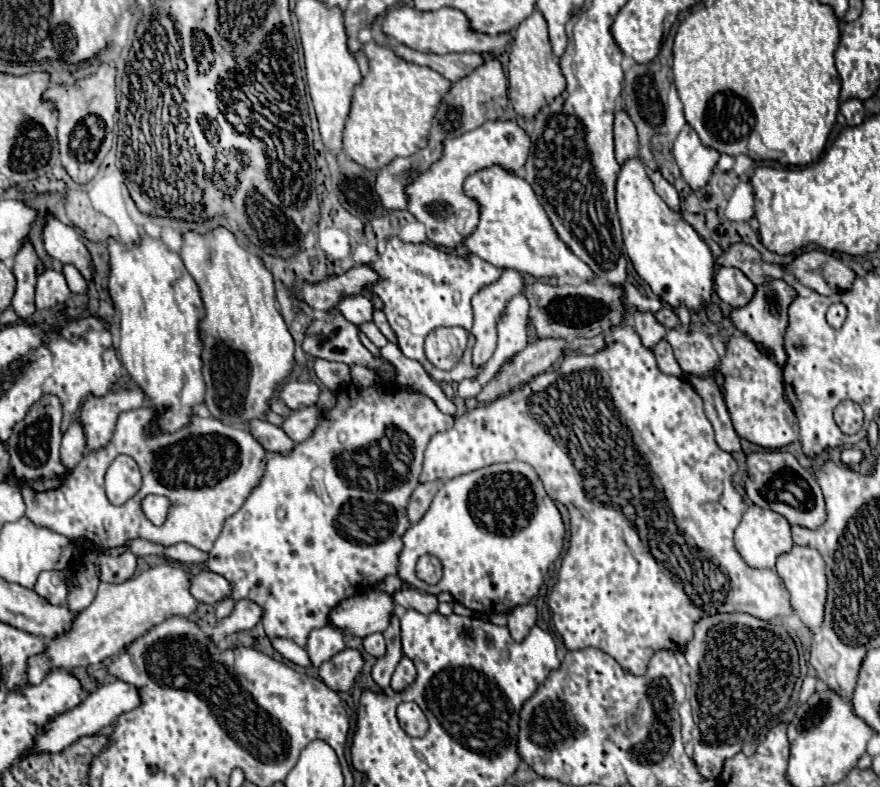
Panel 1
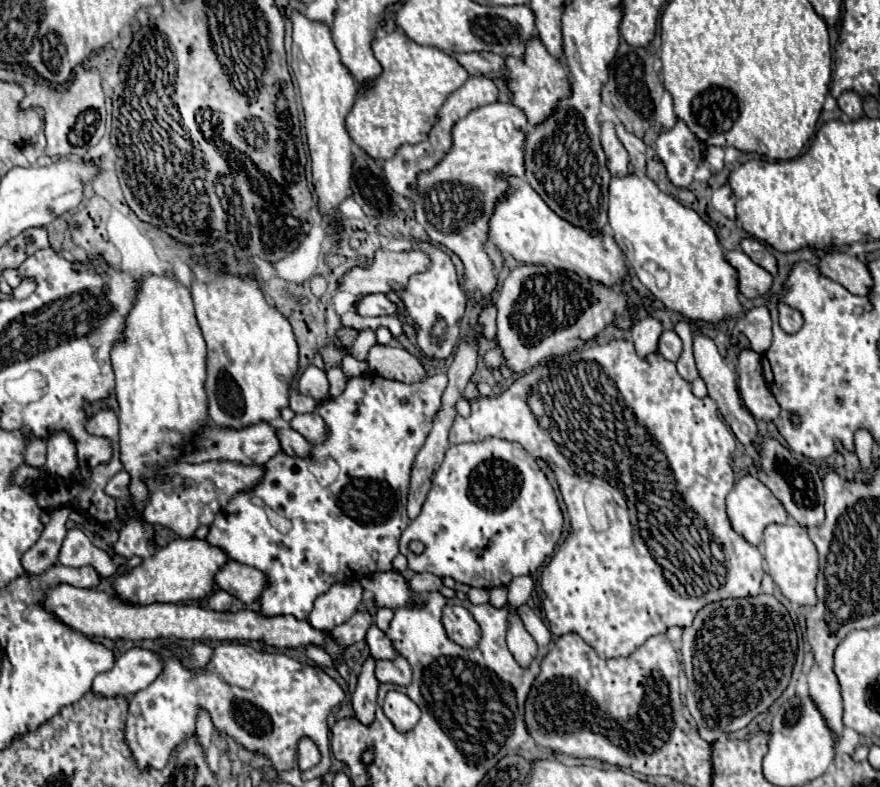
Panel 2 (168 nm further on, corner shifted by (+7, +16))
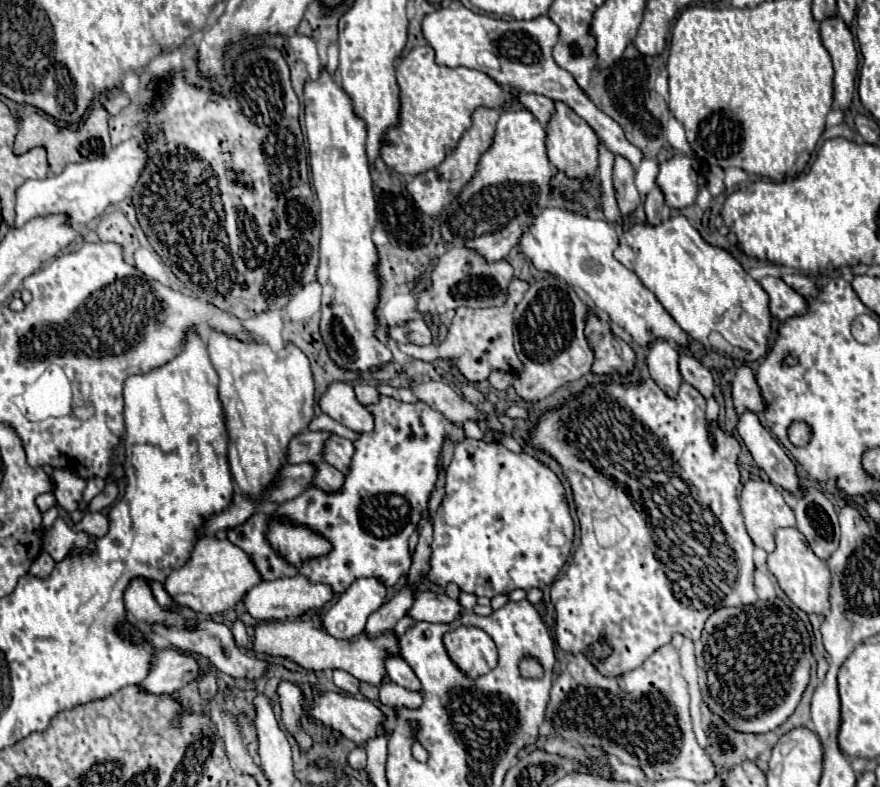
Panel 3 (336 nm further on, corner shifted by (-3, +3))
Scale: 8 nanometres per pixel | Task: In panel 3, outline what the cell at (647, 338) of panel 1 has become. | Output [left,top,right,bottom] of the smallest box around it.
[647,339,683,397]

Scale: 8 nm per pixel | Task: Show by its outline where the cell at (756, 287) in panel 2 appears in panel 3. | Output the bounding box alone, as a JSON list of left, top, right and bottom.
[759,277,807,321]

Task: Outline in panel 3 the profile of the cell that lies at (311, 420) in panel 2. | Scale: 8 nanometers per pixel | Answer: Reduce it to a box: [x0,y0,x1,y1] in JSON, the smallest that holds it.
[323,435,355,473]

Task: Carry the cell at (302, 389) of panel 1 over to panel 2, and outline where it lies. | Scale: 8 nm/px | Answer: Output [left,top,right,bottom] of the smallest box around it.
[299,366,329,402]

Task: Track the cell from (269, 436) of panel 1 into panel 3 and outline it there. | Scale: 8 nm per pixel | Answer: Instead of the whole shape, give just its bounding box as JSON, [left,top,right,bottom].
[315,461,343,491]

